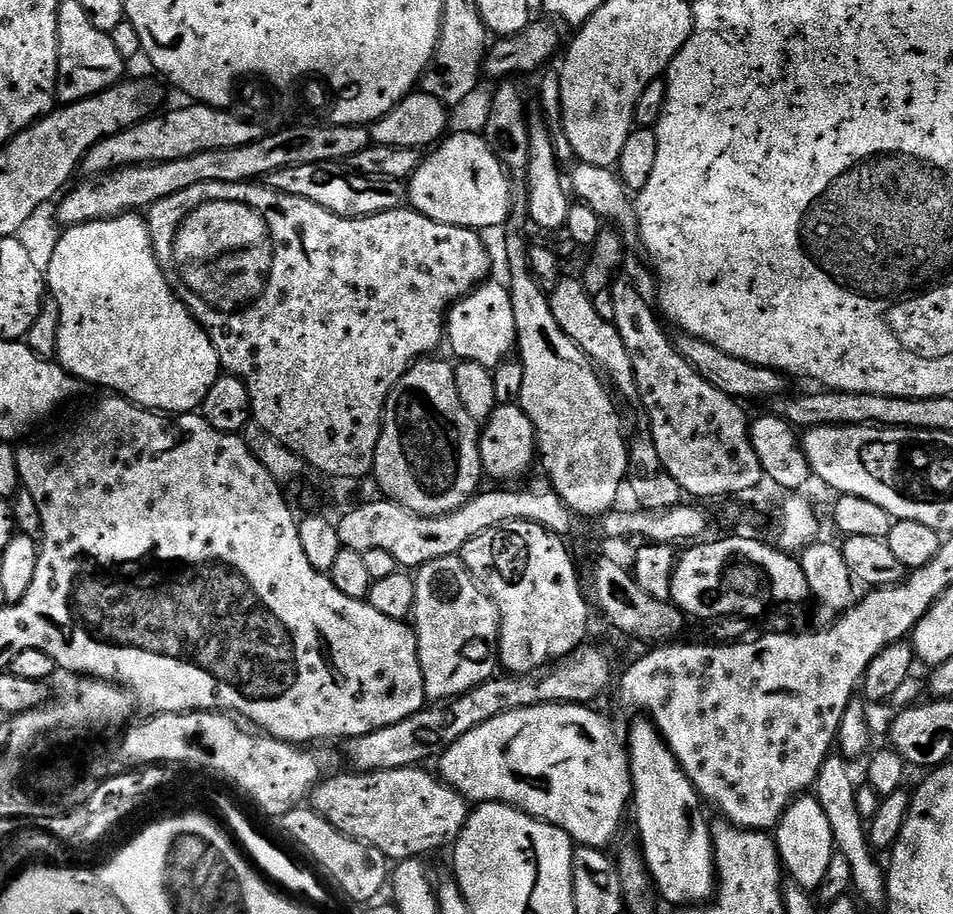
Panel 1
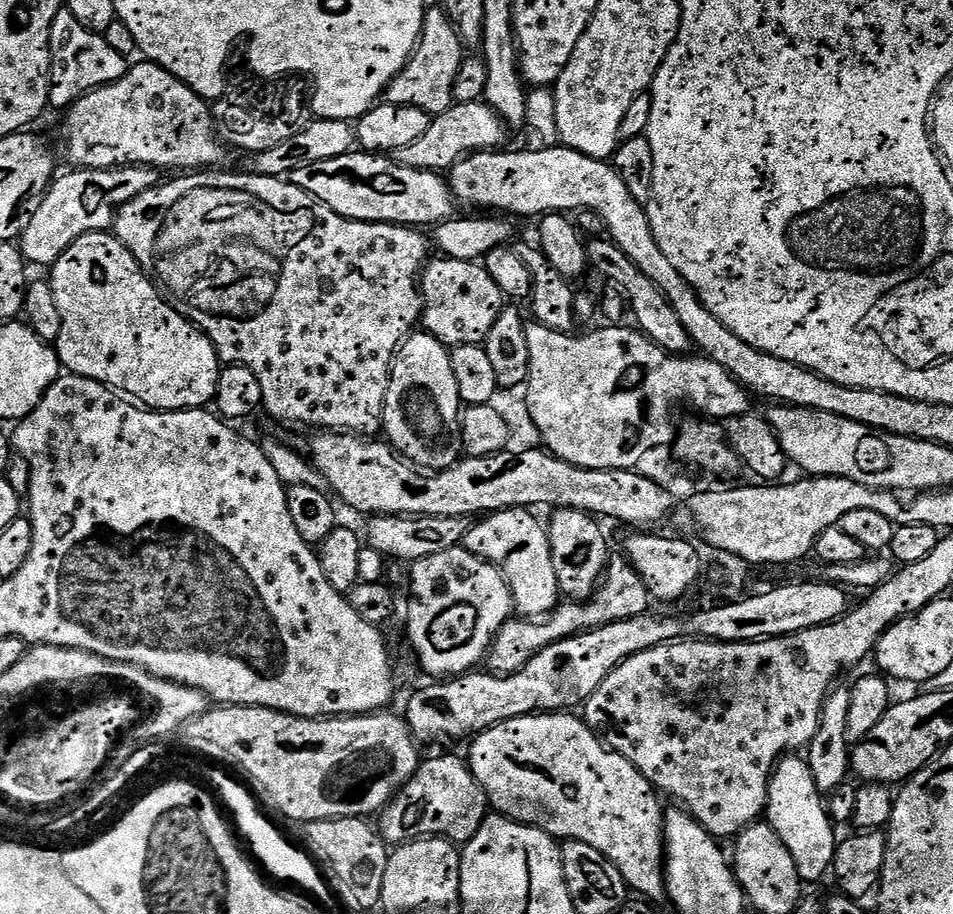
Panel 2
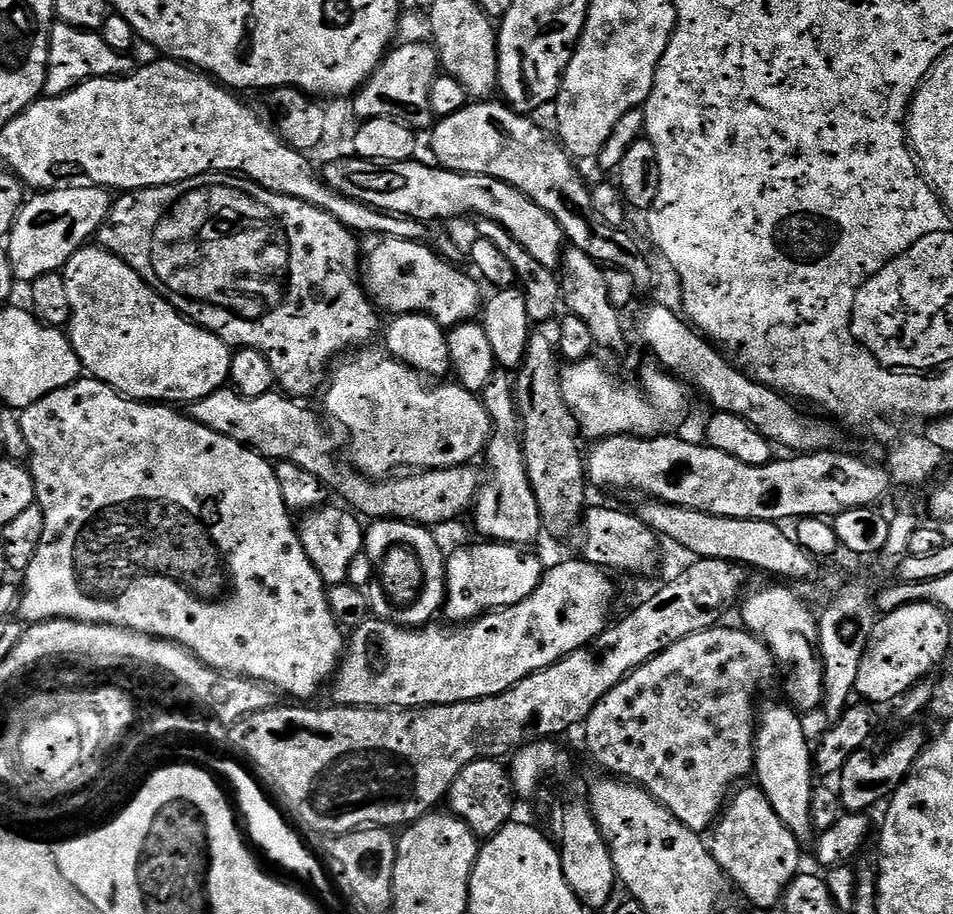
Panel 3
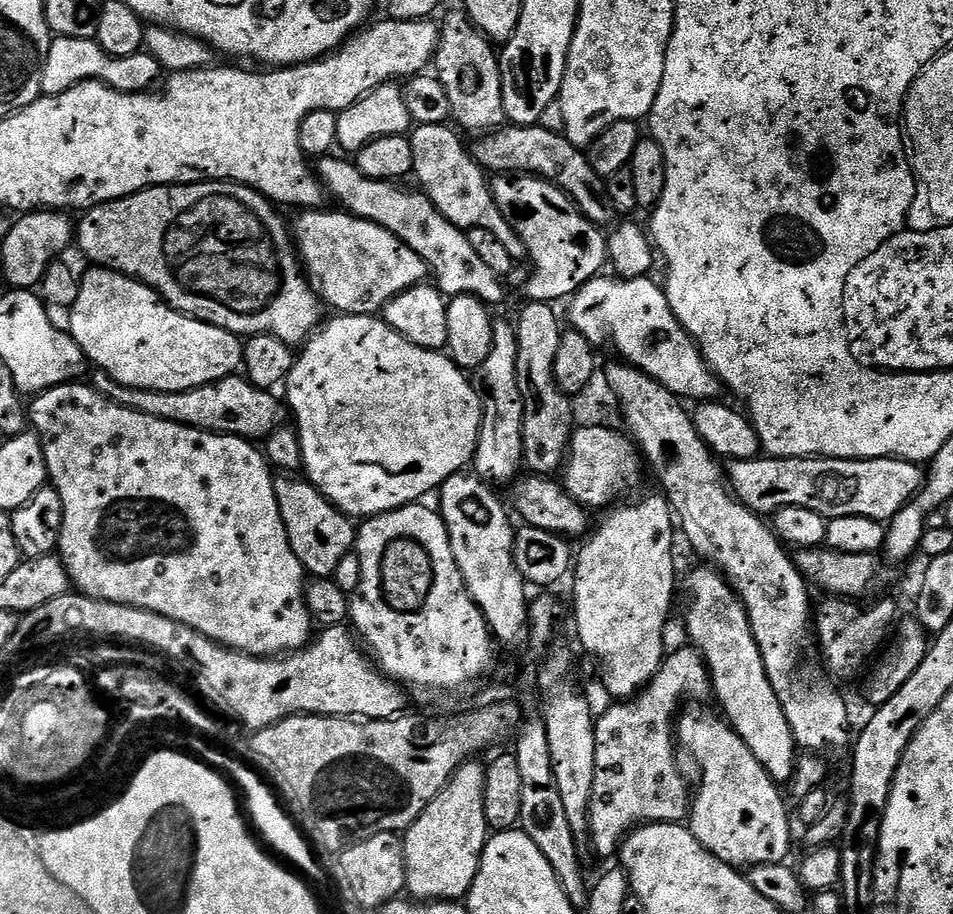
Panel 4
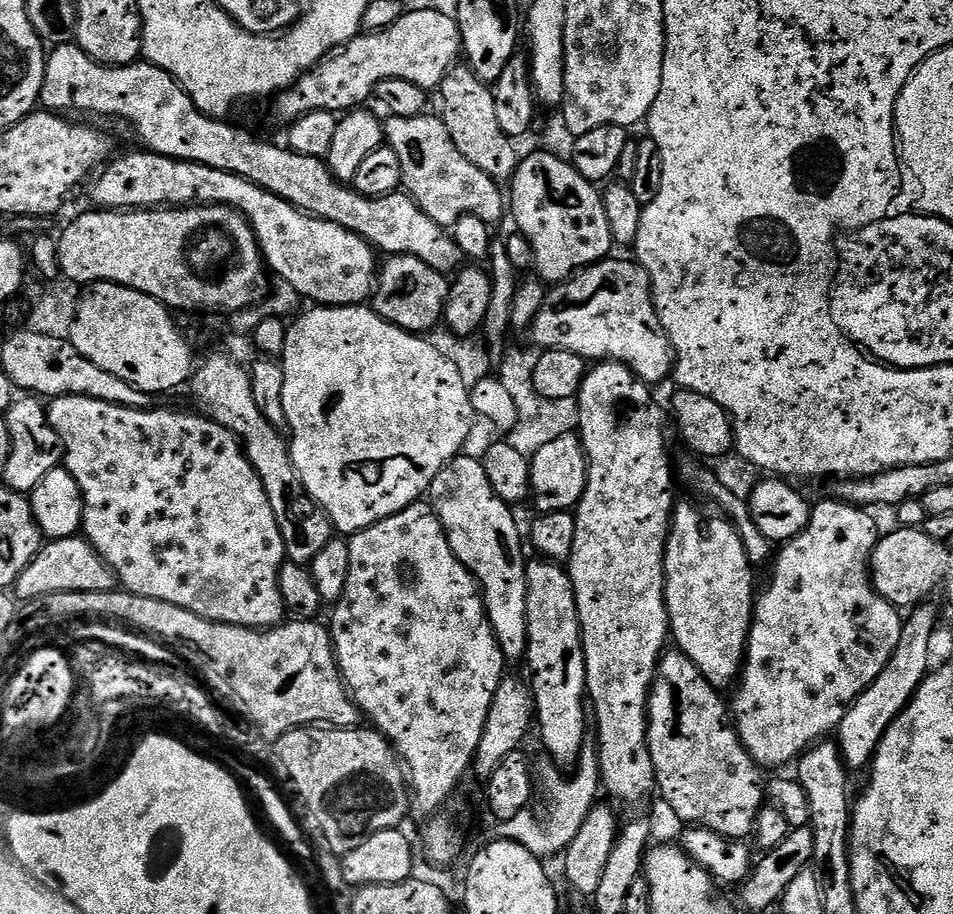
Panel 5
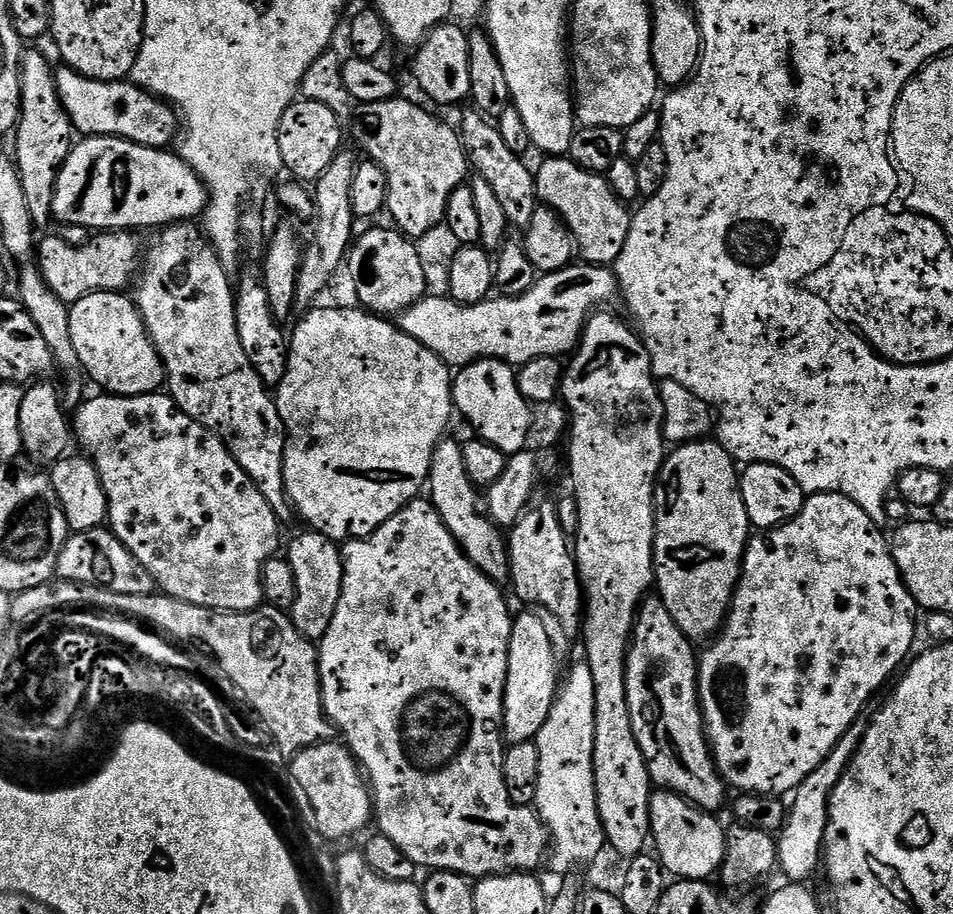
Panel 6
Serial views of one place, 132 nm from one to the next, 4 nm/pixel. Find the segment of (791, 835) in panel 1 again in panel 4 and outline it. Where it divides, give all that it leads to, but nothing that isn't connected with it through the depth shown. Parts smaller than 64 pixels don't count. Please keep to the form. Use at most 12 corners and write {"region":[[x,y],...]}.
{"region":[[711,566],[682,580],[712,696],[772,780],[798,757],[750,618]]}

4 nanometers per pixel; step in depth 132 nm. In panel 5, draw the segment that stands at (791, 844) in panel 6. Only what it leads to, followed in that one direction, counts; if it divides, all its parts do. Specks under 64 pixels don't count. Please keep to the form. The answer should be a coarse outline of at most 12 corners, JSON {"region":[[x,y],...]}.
{"region":[[936,608],[907,613],[898,650],[838,729],[867,769],[930,671]]}

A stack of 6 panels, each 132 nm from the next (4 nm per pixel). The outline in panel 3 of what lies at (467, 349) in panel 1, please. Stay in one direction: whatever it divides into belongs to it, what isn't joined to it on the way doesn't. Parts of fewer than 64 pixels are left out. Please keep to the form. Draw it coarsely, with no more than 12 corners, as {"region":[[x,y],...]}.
{"region":[[371,242],[362,283],[381,313],[445,330],[481,315],[481,281],[435,247]]}

